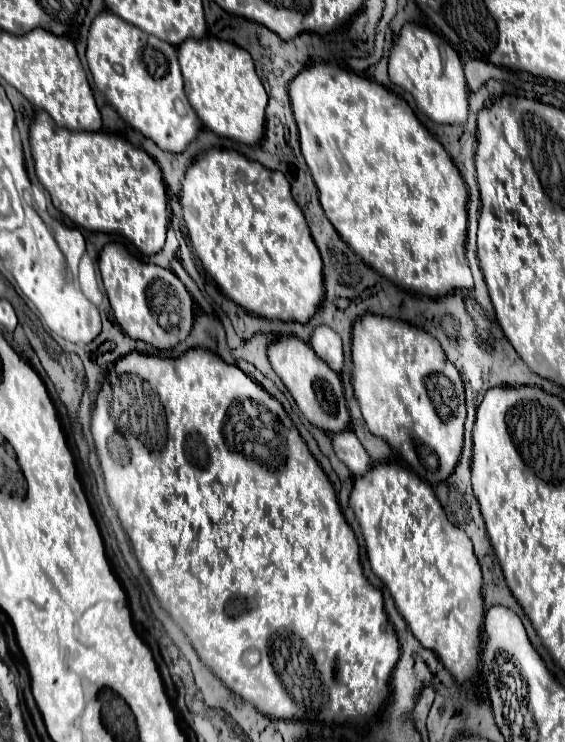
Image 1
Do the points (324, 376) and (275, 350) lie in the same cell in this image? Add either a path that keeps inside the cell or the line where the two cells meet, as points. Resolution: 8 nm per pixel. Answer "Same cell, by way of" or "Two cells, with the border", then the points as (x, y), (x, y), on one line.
Same cell, by way of (297, 357)

